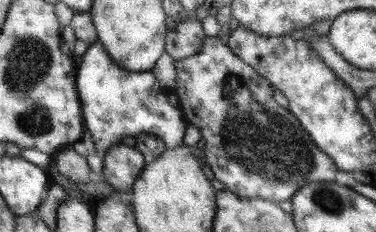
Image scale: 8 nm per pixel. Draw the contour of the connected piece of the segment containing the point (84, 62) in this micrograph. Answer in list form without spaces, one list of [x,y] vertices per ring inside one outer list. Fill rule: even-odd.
[[[95,41],[78,58],[74,80],[81,104],[81,121],[84,129],[89,131],[98,153],[102,154],[110,145],[121,143],[120,137],[135,137],[138,133],[157,135],[167,149],[183,144],[187,124],[181,117],[179,107],[169,104],[167,92],[150,71],[121,69],[105,53],[104,47]]]

